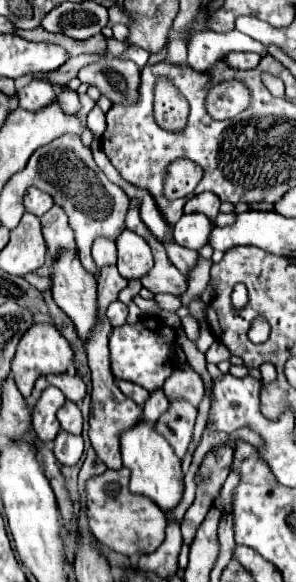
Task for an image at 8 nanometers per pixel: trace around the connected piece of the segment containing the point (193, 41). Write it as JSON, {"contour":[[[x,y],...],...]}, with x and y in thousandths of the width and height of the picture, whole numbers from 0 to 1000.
{"contour":[[[716,52],[642,55],[635,65],[635,110],[669,124],[703,124],[736,103],[764,100],[784,86],[831,86],[865,89],[878,96],[905,96],[892,76],[858,72],[845,62],[791,52],[770,58],[730,58]]]}

